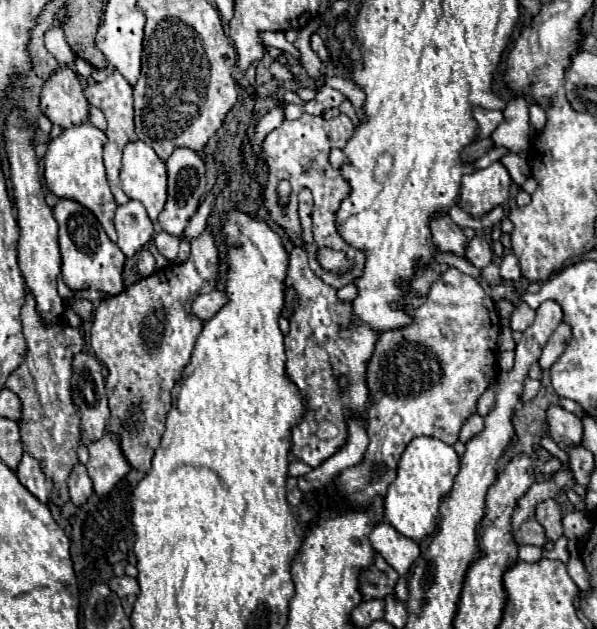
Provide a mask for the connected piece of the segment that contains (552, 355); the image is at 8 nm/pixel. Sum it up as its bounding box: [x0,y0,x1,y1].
[538,321,572,369]

